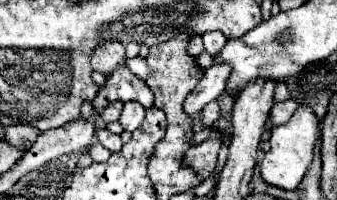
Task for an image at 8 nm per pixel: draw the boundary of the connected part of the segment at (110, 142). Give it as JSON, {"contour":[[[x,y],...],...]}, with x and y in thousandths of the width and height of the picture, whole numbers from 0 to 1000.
{"contour":[[[318,640],[312,650],[294,650],[288,660],[288,700],[318,740],[318,750],[329,750],[329,760],[347,760],[365,720],[359,720],[359,690],[347,680],[347,670],[335,670],[335,660],[323,660]]]}

